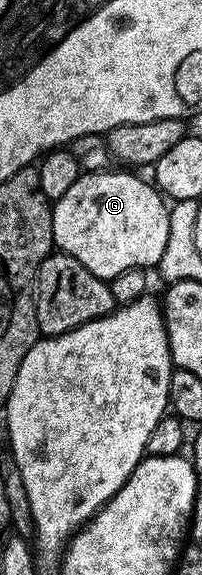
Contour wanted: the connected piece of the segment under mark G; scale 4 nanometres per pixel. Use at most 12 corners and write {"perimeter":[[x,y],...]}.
{"perimeter":[[134,171],[82,173],[55,246],[107,283],[157,266],[172,220]]}

